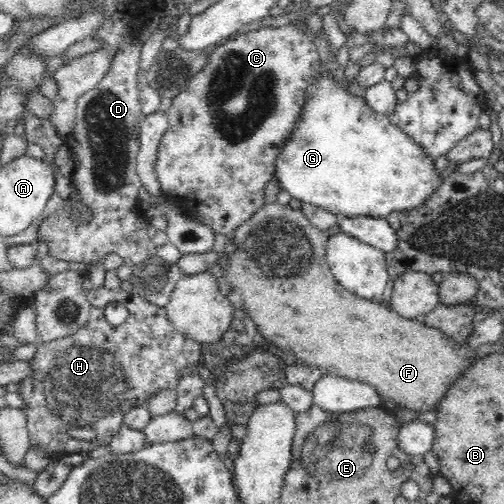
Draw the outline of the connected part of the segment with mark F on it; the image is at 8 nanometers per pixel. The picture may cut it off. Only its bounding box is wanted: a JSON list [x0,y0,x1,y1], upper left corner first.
[225,203,478,419]

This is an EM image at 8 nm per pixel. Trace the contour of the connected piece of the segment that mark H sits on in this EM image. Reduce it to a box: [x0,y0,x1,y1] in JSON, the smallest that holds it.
[18,286,204,459]

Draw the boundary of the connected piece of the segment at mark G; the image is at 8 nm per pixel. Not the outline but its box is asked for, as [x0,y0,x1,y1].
[275,72,442,218]

